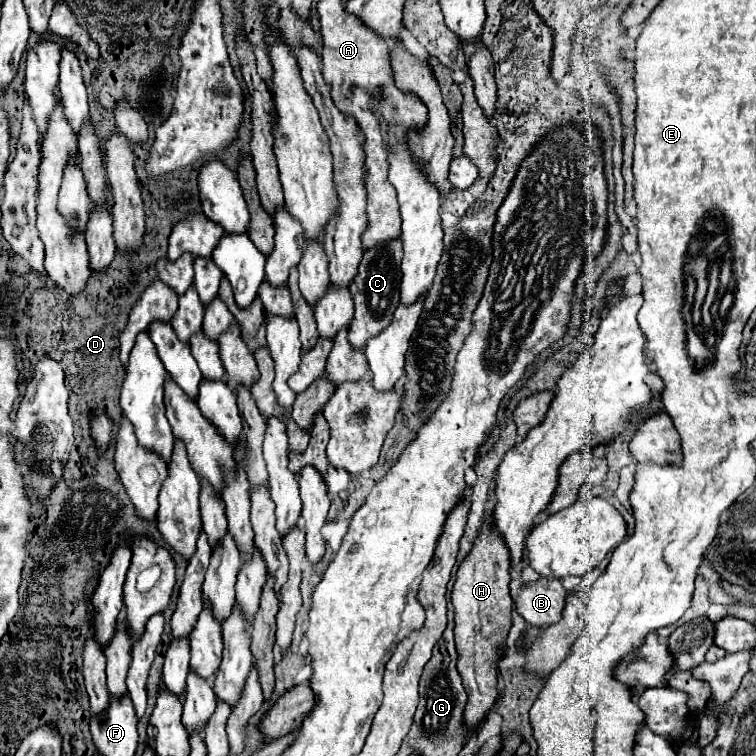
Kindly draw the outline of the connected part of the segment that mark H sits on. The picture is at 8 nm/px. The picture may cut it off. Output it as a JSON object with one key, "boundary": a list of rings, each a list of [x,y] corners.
{"boundary":[[[486,517],[478,529],[474,545],[468,557],[460,563],[452,603],[456,615],[456,649],[458,649],[458,671],[462,675],[464,687],[468,691],[468,703],[464,711],[464,721],[470,729],[474,729],[480,721],[484,721],[486,713],[498,701],[498,661],[502,657],[502,647],[506,643],[508,629],[512,625],[512,597],[510,597],[510,551],[496,531],[492,517]]]}

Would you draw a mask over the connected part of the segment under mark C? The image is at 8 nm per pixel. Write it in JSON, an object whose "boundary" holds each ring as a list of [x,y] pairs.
{"boundary":[[[396,237],[384,247],[366,249],[358,265],[358,273],[352,279],[350,293],[354,297],[354,319],[350,323],[348,339],[356,349],[366,347],[366,341],[388,327],[394,309],[400,303],[400,261],[402,261],[402,239]]]}

